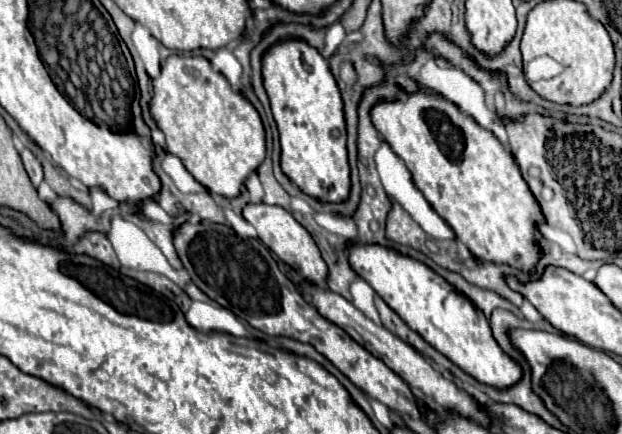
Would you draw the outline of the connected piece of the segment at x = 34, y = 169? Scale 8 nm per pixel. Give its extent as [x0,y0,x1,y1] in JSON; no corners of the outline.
[19,148,43,186]

